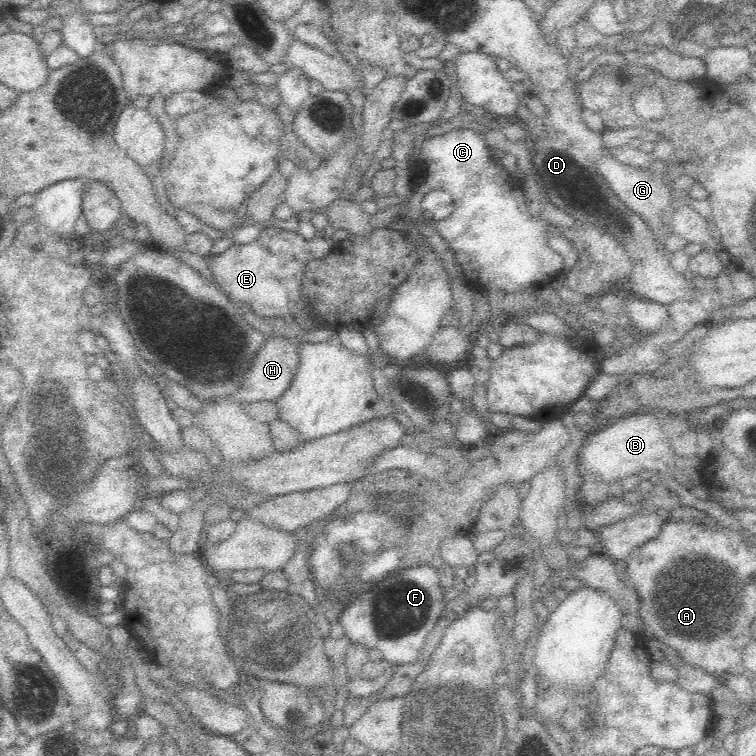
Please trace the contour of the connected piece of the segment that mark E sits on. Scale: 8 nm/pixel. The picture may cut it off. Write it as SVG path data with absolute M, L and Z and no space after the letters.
M280 224L268 225L250 244L231 244L219 248L207 259L209 274L230 297L240 302L260 318L288 316L303 330L318 329L312 321L310 310L302 301L302 278L308 262L323 259L334 248L334 242L318 233L311 238L303 237L296 230L285 230Z

